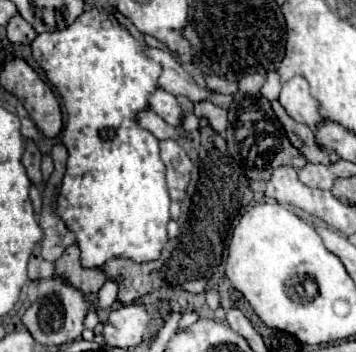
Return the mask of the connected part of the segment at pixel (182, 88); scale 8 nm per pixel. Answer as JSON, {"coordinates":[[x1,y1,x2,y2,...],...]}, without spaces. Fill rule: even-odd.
{"coordinates":[[144,46,144,54,150,60,156,60,158,64,162,64,162,74,158,80,158,86,164,88,166,92,174,94,174,96,186,96,192,102,202,102,206,98,210,98,210,90,200,88,192,76,176,62,176,58,160,48,152,48,152,46]]}

